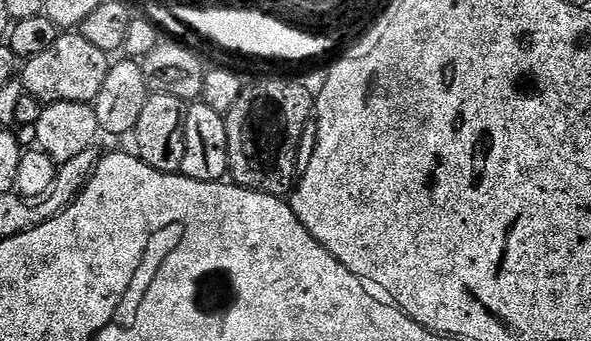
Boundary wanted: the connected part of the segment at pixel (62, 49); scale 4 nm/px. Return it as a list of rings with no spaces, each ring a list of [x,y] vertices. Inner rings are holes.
[[[82,33],[60,35],[52,48],[26,61],[21,72],[24,91],[44,105],[59,102],[92,103],[99,98],[111,67],[110,55],[85,40]]]

